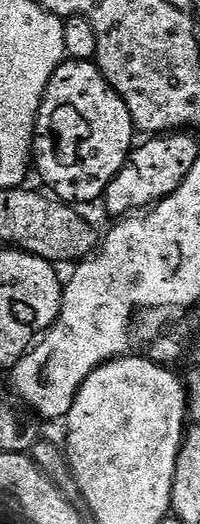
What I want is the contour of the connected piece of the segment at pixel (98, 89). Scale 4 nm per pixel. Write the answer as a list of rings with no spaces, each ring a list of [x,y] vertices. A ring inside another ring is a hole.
[[[67,59],[53,73],[43,94],[39,116],[35,119],[35,146],[33,148],[33,167],[47,182],[46,190],[54,198],[72,205],[102,200],[107,194],[108,185],[115,180],[117,172],[127,164],[131,157],[137,132],[125,109],[125,101],[116,93],[109,81],[99,72],[99,64],[86,59]]]

